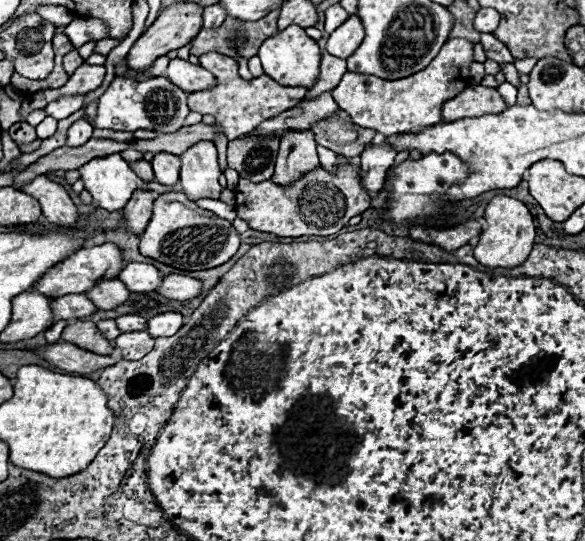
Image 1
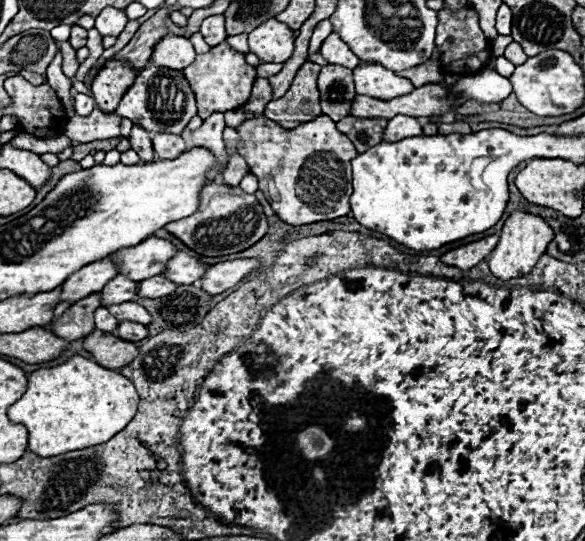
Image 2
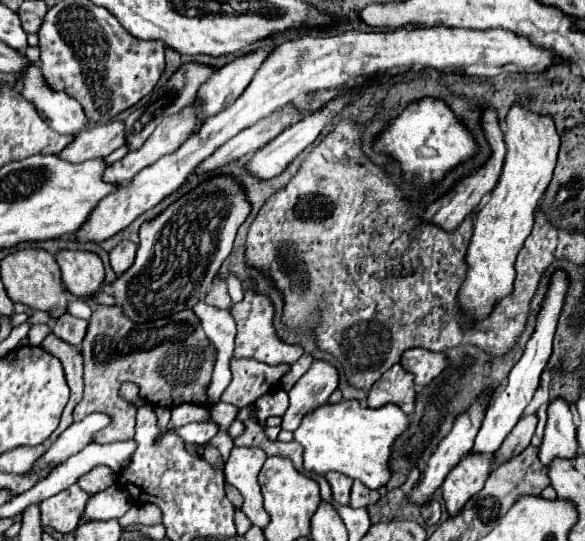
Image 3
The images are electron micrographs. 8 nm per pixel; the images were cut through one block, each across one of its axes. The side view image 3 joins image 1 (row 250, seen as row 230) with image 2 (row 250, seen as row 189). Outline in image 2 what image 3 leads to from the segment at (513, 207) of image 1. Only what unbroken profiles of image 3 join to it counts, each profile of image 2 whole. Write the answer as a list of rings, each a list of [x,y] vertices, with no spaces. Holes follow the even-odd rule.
[[[520,210],[510,212],[510,216],[506,218],[504,228],[502,228],[500,242],[498,242],[496,250],[492,250],[492,254],[488,256],[490,272],[500,280],[512,280],[512,278],[520,278],[520,276],[530,274],[532,266],[536,266],[536,262],[544,256],[552,238],[554,238],[552,228],[540,216],[526,214]]]

